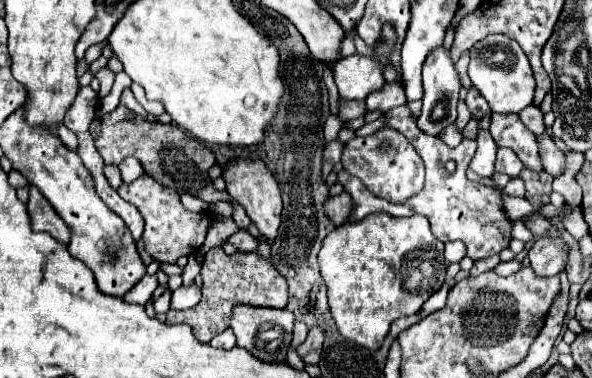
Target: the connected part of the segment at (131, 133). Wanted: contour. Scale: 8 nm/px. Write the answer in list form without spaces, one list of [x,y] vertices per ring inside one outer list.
[[[119,104],[113,112],[109,112],[109,114],[105,114],[105,116],[101,118],[101,132],[99,132],[97,140],[95,140],[95,148],[97,148],[97,152],[101,154],[101,158],[105,160],[105,164],[113,164],[113,166],[119,166],[127,156],[137,158],[137,160],[141,162],[143,170],[145,170],[149,176],[153,176],[157,182],[165,184],[167,188],[177,190],[179,194],[185,194],[185,192],[187,192],[187,194],[193,194],[193,196],[201,198],[201,200],[207,202],[207,204],[213,204],[213,202],[219,202],[219,200],[229,200],[229,202],[233,202],[227,192],[219,192],[219,190],[213,186],[213,180],[211,180],[209,174],[207,174],[209,168],[217,162],[217,160],[215,160],[215,154],[211,152],[211,148],[207,148],[205,144],[201,144],[199,140],[195,140],[193,136],[189,136],[185,130],[177,128],[175,124],[147,122],[147,120],[143,120],[141,116],[137,116],[135,112],[131,112],[129,108],[125,108],[123,104]]]

